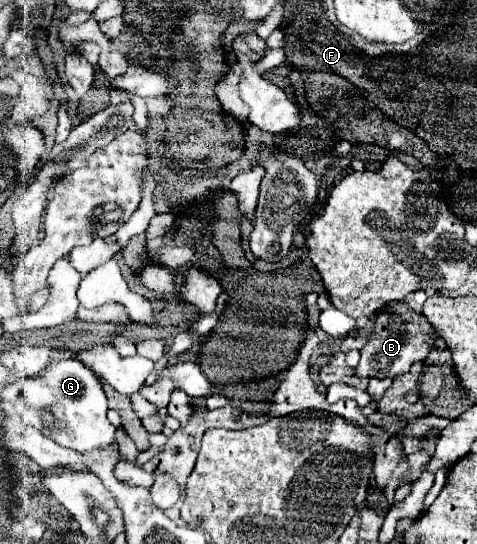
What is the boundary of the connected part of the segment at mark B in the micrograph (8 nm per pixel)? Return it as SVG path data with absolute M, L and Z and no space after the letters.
M405 301L393 303L391 313L381 313L369 337L369 343L361 351L361 361L355 367L359 377L397 377L411 369L415 361L423 361L435 343L435 331L421 313L415 313Z

